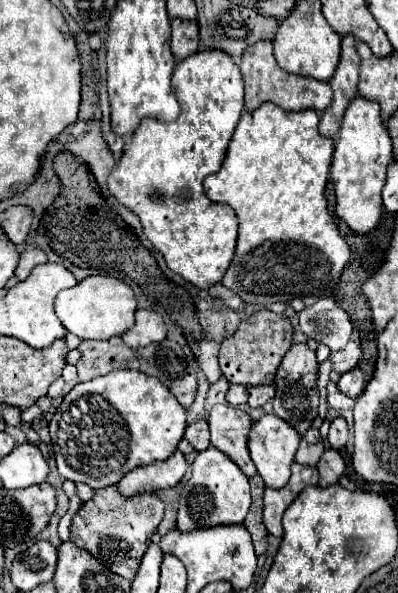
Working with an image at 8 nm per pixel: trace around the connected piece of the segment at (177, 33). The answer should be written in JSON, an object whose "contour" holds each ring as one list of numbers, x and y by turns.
{"contour":[[175,18,171,20,171,52,175,62,181,62,183,58,197,52,199,46,199,28,195,22]]}

